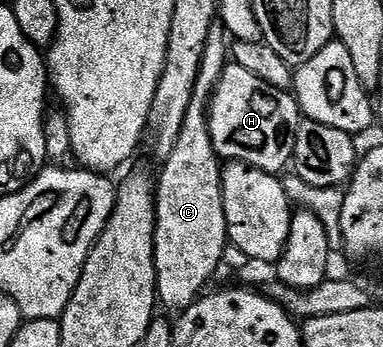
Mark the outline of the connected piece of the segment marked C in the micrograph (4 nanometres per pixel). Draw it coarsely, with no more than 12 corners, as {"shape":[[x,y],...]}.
{"shape":[[215,23],[154,206],[157,300],[181,311],[228,253],[210,100],[232,49]]}

